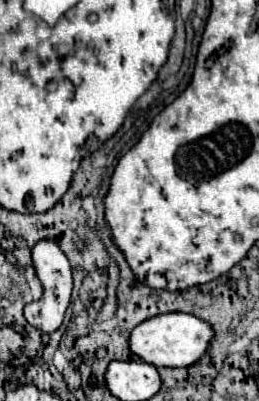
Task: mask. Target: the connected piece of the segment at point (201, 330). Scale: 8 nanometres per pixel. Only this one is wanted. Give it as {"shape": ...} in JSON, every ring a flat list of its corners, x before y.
{"shape":[[171,312,171,314,159,314,153,316,141,324,137,324,129,336,129,348,135,356,145,360,147,364,153,364,157,368,161,366,171,366,171,368,181,368,181,366,191,366,205,354,205,346,209,346,213,338,213,328,203,322,201,318,193,314,183,314,183,312]]}

